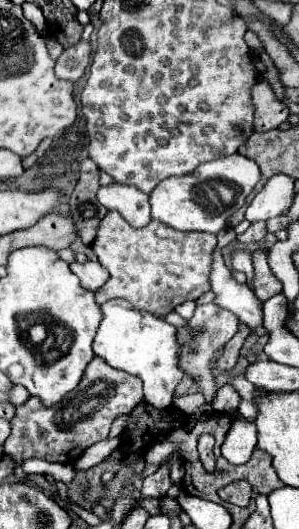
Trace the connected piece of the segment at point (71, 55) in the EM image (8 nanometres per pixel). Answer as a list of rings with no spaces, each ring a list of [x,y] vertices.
[[[78,41],[70,49],[64,49],[64,53],[56,59],[56,75],[60,79],[78,81],[84,75],[86,67],[90,65],[90,55],[92,55],[90,41]]]

